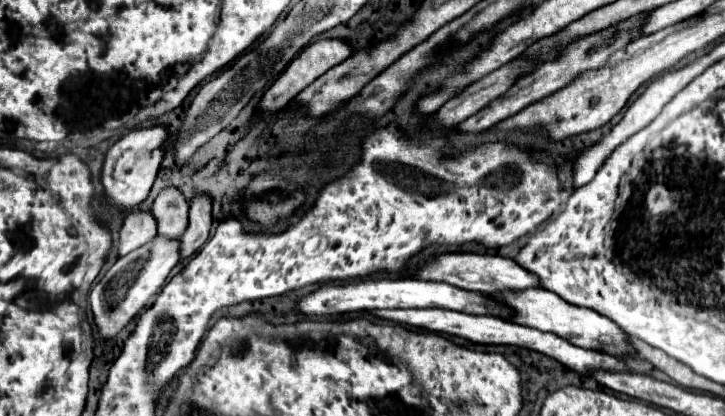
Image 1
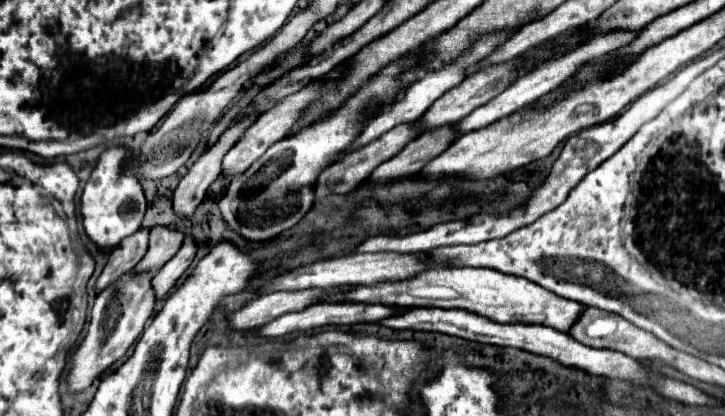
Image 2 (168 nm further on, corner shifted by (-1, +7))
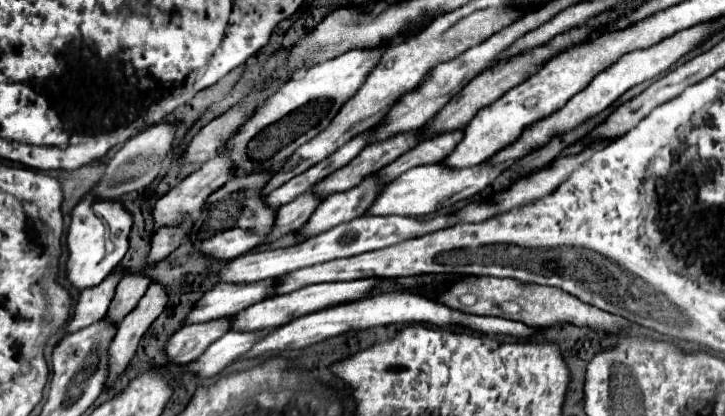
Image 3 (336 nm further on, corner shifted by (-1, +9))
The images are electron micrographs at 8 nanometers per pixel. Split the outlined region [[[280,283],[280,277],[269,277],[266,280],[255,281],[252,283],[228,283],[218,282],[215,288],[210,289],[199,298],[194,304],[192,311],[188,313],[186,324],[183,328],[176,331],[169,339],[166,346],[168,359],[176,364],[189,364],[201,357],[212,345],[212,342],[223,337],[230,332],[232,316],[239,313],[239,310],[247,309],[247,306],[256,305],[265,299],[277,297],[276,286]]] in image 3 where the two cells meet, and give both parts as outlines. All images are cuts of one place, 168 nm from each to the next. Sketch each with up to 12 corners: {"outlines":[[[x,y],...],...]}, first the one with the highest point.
{"outlines":[[[280,277],[218,282],[188,313],[186,325],[234,316],[277,297]],[[232,316],[184,324],[166,346],[168,359],[196,361],[230,332]]]}

